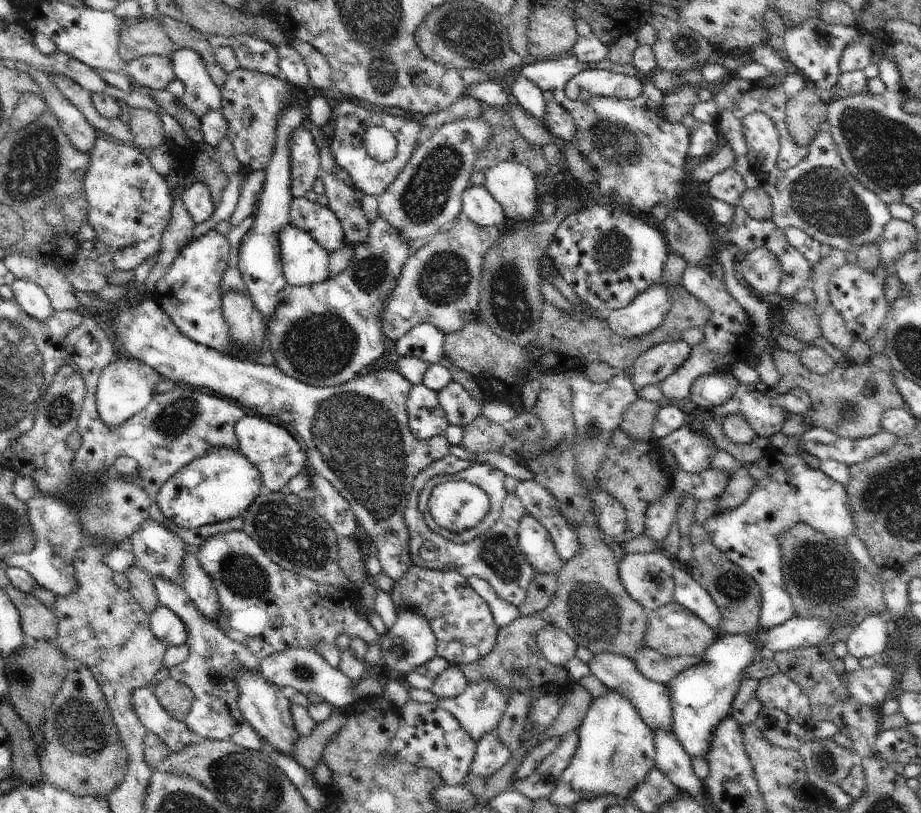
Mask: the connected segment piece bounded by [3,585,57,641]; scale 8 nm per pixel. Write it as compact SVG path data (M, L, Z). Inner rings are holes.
M12 585L4 587L3 591L8 594L12 604L18 609L22 628L28 638L42 641L45 637L56 636L57 620L52 610L34 595L22 592Z

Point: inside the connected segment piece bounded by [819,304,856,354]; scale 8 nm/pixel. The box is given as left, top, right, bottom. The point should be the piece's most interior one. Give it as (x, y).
(833, 328)

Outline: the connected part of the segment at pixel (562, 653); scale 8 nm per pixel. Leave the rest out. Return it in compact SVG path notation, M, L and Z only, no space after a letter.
M547 624L542 628L537 634L537 643L549 663L563 667L575 656L579 647L567 632L559 629L555 624Z

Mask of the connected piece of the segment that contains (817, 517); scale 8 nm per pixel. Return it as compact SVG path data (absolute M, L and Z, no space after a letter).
M770 446L759 460L746 467L755 480L755 486L749 497L731 512L726 512L723 518L712 516L705 525L705 532L712 544L715 544L715 547L719 548L728 560L737 564L742 571L756 581L756 584L759 584L761 613L757 628L770 630L795 616L793 600L786 592L784 585L779 534L787 531L788 527L805 522L828 538L844 542L846 536L855 534L856 525L845 486L824 474L822 469L808 467L801 456L787 455Z

